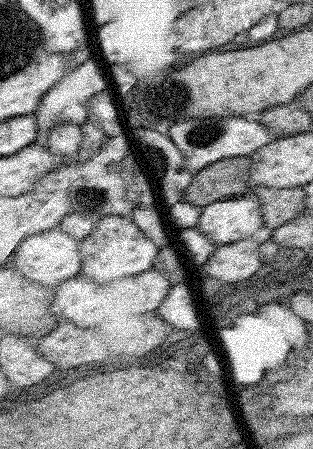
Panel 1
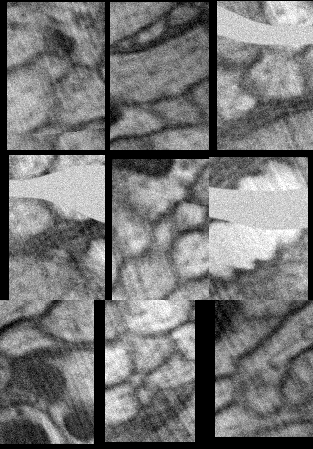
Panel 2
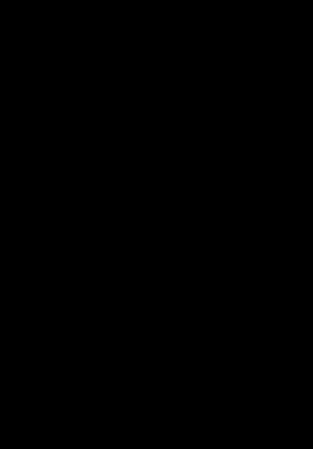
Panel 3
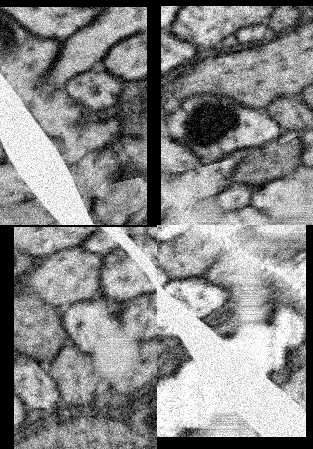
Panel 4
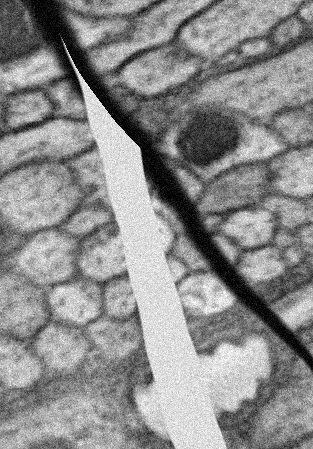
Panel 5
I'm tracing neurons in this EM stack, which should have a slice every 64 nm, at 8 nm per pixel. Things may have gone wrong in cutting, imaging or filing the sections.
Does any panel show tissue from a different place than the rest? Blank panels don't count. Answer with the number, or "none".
none

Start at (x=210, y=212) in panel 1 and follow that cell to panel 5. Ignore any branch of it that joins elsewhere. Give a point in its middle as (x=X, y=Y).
(x=253, y=227)

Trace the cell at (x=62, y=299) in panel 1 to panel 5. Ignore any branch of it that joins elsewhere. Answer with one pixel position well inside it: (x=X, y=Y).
(x=81, y=301)

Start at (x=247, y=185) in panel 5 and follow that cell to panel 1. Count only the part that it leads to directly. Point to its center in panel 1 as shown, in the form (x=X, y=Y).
(x=225, y=179)

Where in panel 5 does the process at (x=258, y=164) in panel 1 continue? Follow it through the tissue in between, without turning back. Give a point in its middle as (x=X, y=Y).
(x=306, y=173)

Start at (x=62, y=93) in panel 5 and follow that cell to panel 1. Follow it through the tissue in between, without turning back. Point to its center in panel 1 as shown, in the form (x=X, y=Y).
(x=66, y=141)

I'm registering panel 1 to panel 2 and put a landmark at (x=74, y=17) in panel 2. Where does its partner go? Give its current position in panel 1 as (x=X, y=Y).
(x=106, y=168)

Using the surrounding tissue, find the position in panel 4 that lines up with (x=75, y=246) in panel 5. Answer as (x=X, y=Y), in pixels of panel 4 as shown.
(x=102, y=261)

